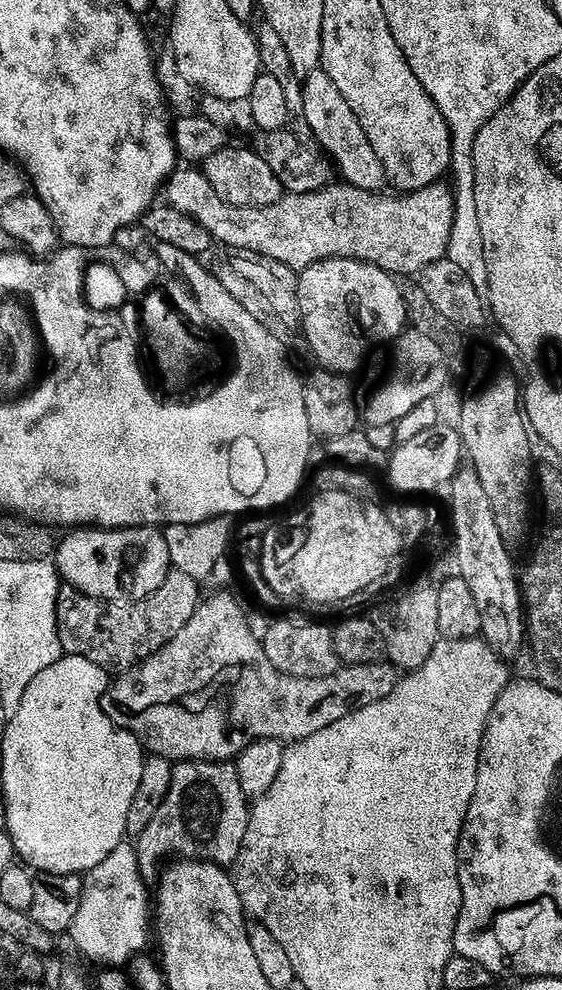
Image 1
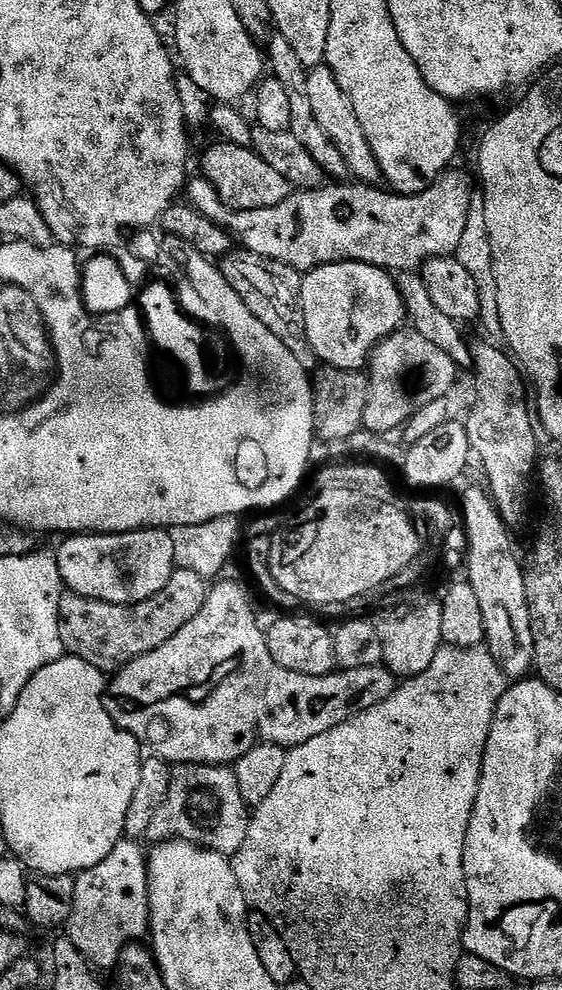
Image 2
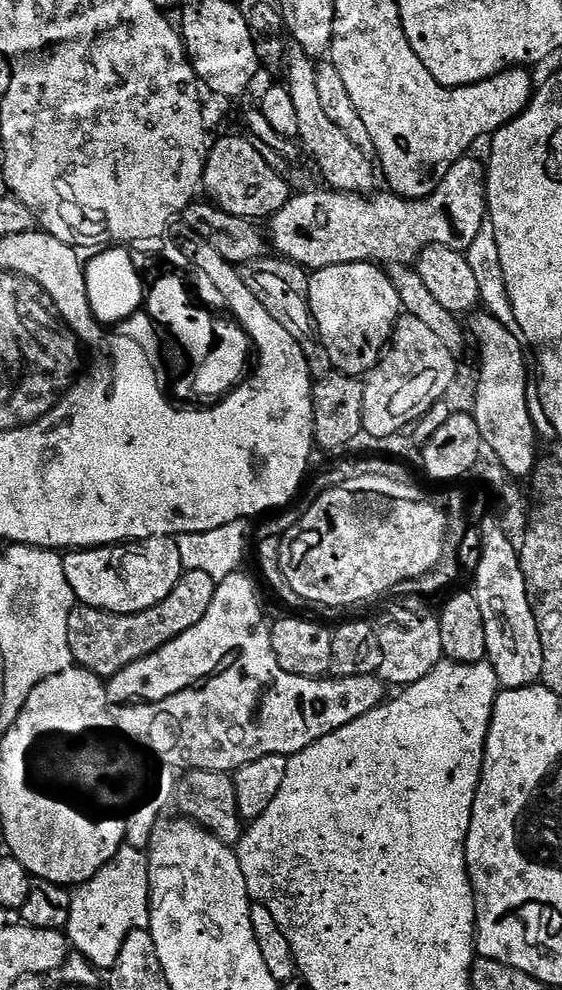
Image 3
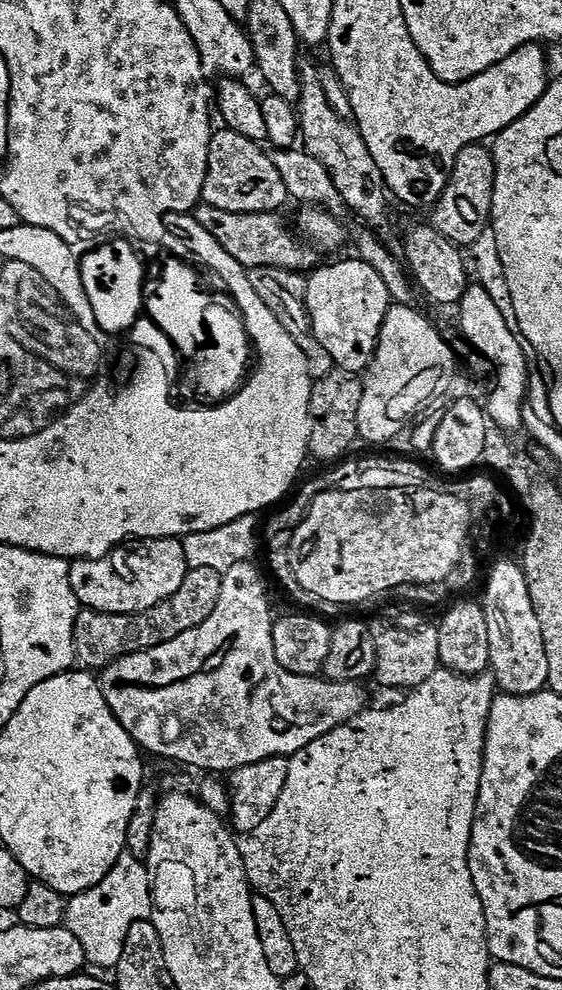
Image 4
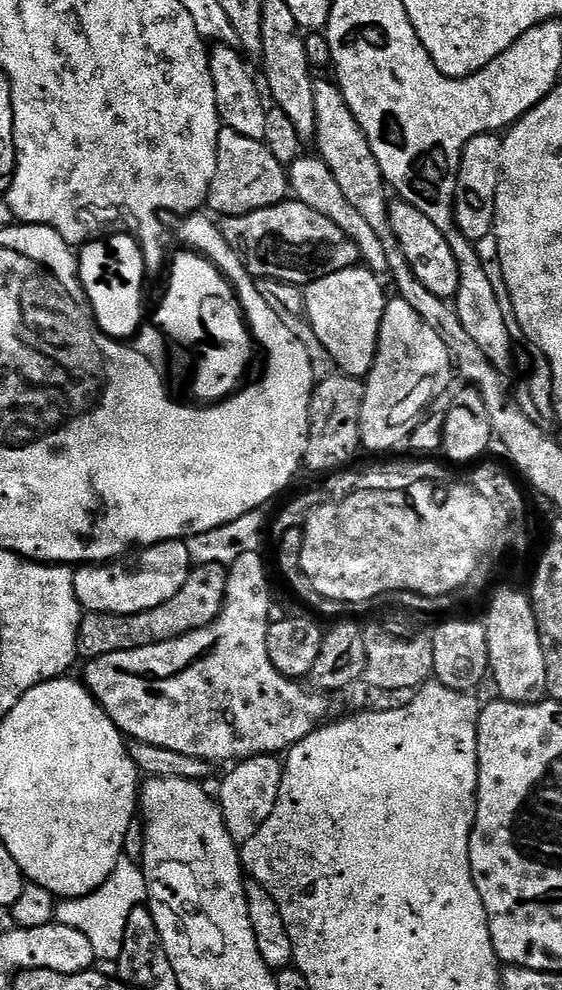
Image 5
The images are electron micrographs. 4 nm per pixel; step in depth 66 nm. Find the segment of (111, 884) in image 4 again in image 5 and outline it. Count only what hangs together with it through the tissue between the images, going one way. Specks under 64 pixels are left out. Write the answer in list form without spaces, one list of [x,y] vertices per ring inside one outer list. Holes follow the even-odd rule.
[[[122,858],[115,872],[96,891],[89,895],[66,898],[56,906],[55,923],[76,929],[94,948],[99,961],[116,962],[122,952],[128,918],[134,909],[141,907],[148,897],[148,883],[143,869],[135,862]]]

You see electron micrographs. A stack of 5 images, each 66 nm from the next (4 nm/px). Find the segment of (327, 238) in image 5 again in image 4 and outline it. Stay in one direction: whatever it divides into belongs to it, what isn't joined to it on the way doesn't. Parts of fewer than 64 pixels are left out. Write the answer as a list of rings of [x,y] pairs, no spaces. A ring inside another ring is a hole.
[[[203,203],[193,209],[192,215],[198,224],[247,270],[270,267],[302,274],[313,271],[319,265],[319,253],[313,247],[297,242],[294,236],[292,238],[291,229],[286,228],[281,220],[282,216],[277,213],[255,212],[252,215],[242,215],[218,210]]]

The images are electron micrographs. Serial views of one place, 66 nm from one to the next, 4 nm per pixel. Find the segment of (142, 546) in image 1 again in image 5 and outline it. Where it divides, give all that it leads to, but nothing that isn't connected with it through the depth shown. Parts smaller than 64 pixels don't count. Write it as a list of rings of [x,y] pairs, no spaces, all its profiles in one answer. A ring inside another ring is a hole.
[[[167,540],[145,547],[132,558],[129,564],[105,562],[85,564],[75,569],[74,594],[85,613],[138,614],[154,610],[154,606],[170,602],[170,598],[174,598],[174,594],[178,594],[178,590],[186,586],[186,578],[194,567],[190,550],[184,540]]]

